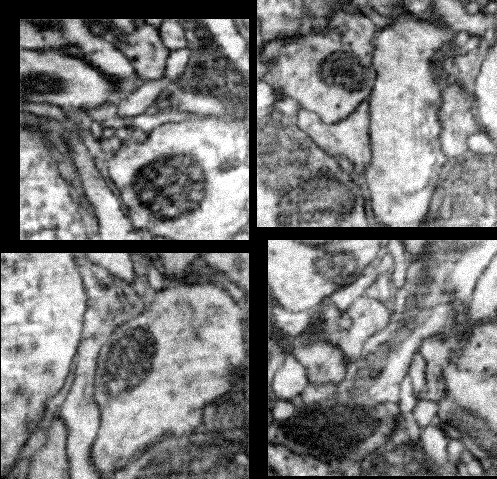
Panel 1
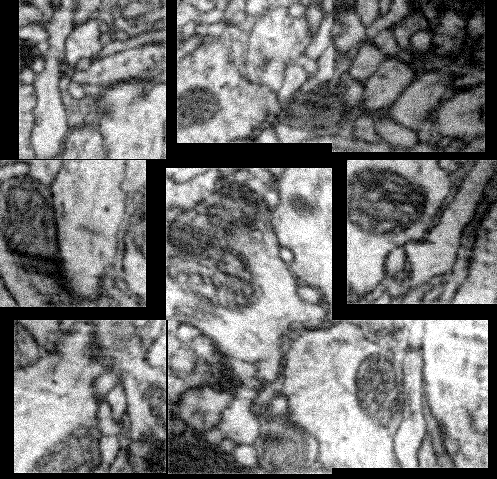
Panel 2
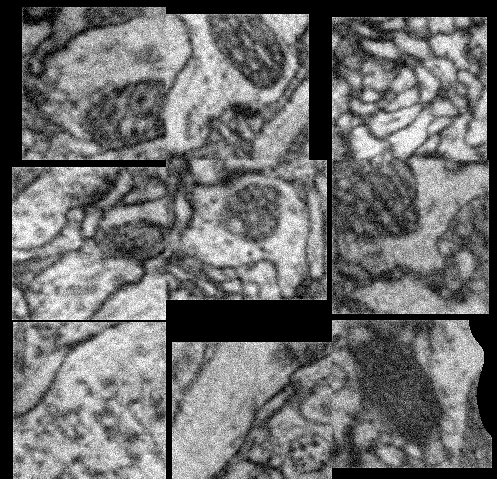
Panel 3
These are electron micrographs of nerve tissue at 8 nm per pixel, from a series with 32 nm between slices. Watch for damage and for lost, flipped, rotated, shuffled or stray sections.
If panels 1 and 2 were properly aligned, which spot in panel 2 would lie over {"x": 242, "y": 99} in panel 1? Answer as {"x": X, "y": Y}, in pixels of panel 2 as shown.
{"x": 307, "y": 115}

